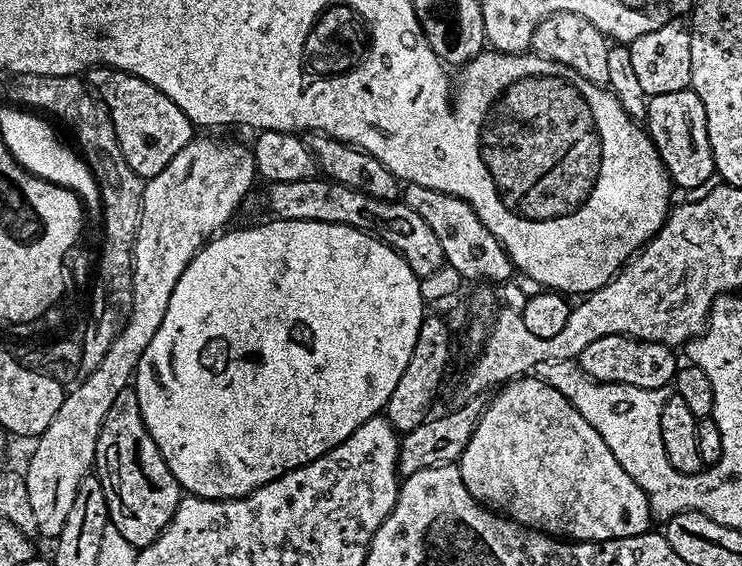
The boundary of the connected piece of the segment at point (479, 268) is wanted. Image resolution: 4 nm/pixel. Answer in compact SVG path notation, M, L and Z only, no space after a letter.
M405 183L402 188L402 202L406 206L410 206L410 210L414 210L418 214L418 218L422 218L422 222L426 222L426 226L430 226L430 230L434 230L434 234L438 234L438 242L442 242L447 267L449 269L452 267L462 279L480 280L476 282L497 286L496 284L514 276L512 260L506 254L502 242L498 242L498 238L494 238L494 234L490 234L490 230L486 230L486 226L482 226L476 211L462 198L451 196L442 190L430 190L430 186Z

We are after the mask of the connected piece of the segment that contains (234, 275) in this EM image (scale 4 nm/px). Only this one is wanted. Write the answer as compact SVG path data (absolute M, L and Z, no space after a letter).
M275 218L269 221L269 224L256 224L253 228L225 231L209 240L196 253L182 278L178 278L174 294L170 294L162 326L158 326L154 338L150 338L150 346L146 346L136 367L134 387L146 430L150 438L154 438L162 458L166 458L166 466L170 466L181 489L194 496L211 500L236 500L240 496L249 496L282 474L306 466L314 462L314 458L334 450L334 446L346 442L346 438L350 438L362 422L381 415L390 394L394 394L394 386L398 386L398 378L402 378L410 363L410 354L414 354L414 342L418 342L418 330L426 315L426 298L424 302L420 293L421 277L406 266L393 248L371 232L330 222Z

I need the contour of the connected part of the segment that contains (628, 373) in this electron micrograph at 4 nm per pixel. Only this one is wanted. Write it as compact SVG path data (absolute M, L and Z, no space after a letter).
M606 334L606 338L597 338L590 342L578 358L578 363L585 376L598 384L625 384L639 388L663 390L676 379L677 353L662 342L635 340L632 336Z

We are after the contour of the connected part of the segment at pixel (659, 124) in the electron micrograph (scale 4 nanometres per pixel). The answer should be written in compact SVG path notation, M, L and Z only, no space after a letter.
M686 87L674 94L651 97L647 106L646 131L673 185L677 189L703 189L709 183L707 180L716 176L716 167L714 154L710 150L710 138L706 134L706 110L702 106L702 98L698 98L691 87Z

